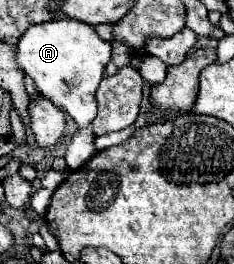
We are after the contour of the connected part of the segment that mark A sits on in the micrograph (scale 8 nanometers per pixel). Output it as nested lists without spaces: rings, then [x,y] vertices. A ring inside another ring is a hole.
[[[52,19],[48,23],[32,25],[18,41],[18,65],[34,79],[44,97],[78,121],[79,128],[64,153],[64,159],[72,171],[80,169],[96,153],[96,135],[92,135],[92,119],[96,117],[96,89],[104,75],[104,67],[110,61],[110,53],[112,45],[100,39],[94,27],[88,27],[76,19]]]

